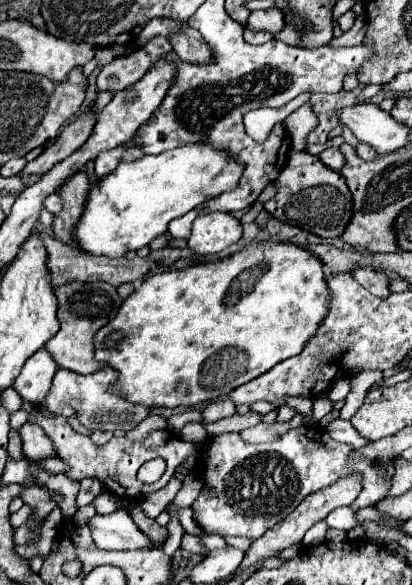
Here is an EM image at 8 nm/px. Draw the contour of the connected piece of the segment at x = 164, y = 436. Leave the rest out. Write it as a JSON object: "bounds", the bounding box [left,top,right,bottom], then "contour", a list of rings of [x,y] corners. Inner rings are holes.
{"bounds":[21,401,177,499],"contour":[[[23,401],[21,409],[29,413],[29,421],[31,423],[37,423],[47,435],[49,439],[55,443],[55,449],[57,449],[57,455],[59,459],[63,459],[65,463],[71,465],[71,471],[67,473],[69,477],[73,479],[83,479],[83,477],[93,477],[93,479],[99,479],[103,483],[103,487],[111,493],[115,493],[119,499],[139,499],[147,493],[153,493],[157,489],[161,489],[163,485],[167,485],[167,473],[175,473],[177,469],[177,435],[173,435],[171,431],[165,431],[165,429],[157,429],[157,431],[151,431],[147,437],[143,439],[127,439],[127,437],[113,437],[109,443],[105,445],[95,445],[87,435],[81,435],[77,431],[71,429],[71,425],[67,423],[65,417],[55,417],[55,415],[45,415],[45,407],[37,407],[29,402]],[[155,457],[161,457],[165,459],[167,463],[167,469],[165,469],[165,475],[151,483],[151,485],[145,485],[145,483],[139,483],[137,481],[137,471],[139,467],[149,461],[149,459],[155,459]]]}

